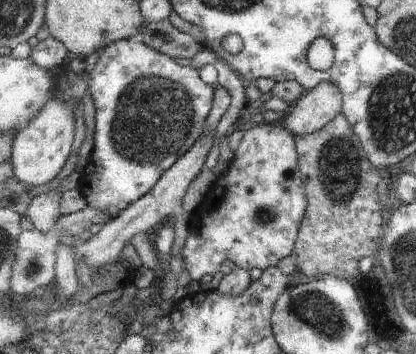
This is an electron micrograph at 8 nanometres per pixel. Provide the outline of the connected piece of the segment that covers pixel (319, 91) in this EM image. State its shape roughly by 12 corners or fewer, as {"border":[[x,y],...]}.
{"border":[[334,82],[307,92],[284,126],[297,138],[323,130],[344,112]]}

